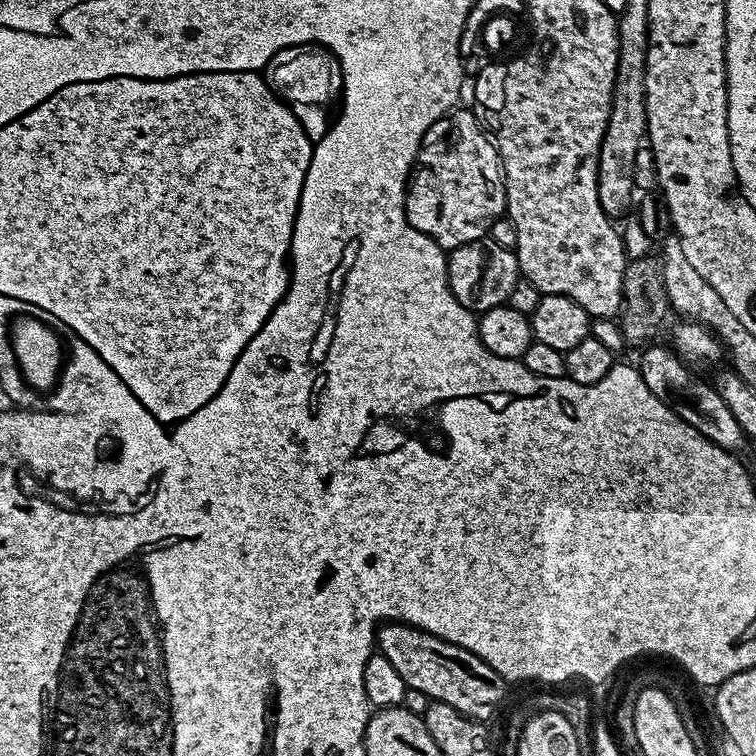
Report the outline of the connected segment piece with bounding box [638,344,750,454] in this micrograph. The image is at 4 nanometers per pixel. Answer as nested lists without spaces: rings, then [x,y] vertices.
[[[656,344],[653,348],[645,347],[640,353],[640,361],[638,367],[642,374],[642,382],[646,382],[646,386],[650,386],[650,394],[654,394],[654,398],[658,398],[663,404],[669,404],[674,410],[674,414],[678,414],[678,418],[682,418],[682,422],[686,422],[690,426],[694,426],[694,430],[698,430],[698,434],[702,434],[710,442],[714,442],[722,450],[733,454],[743,453],[743,448],[750,444],[747,436],[745,436],[742,426],[738,426],[738,421],[734,419],[734,414],[730,414],[730,406],[726,406],[726,402],[722,402],[722,394],[718,394],[718,390],[711,383],[708,384],[704,380],[699,380],[697,373],[689,368],[671,347]]]

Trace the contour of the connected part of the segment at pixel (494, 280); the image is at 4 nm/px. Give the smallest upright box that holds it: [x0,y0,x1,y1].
[447,238,522,314]

